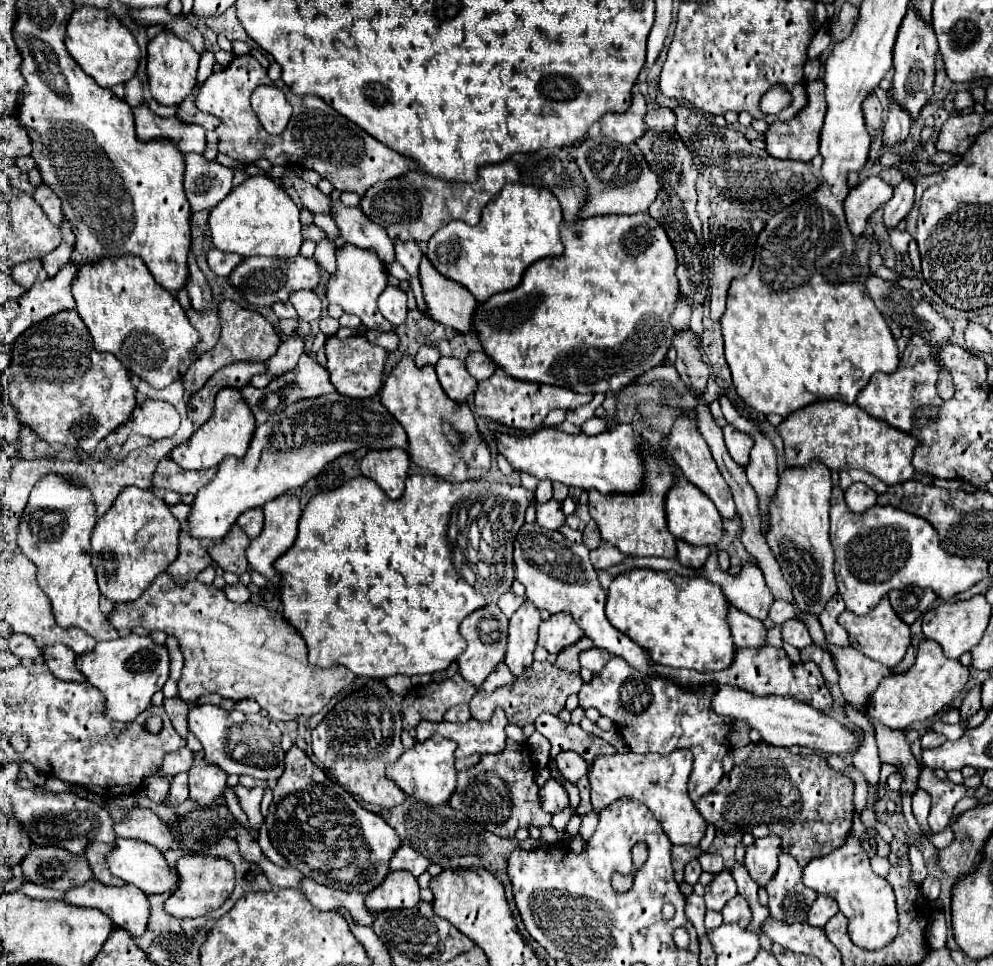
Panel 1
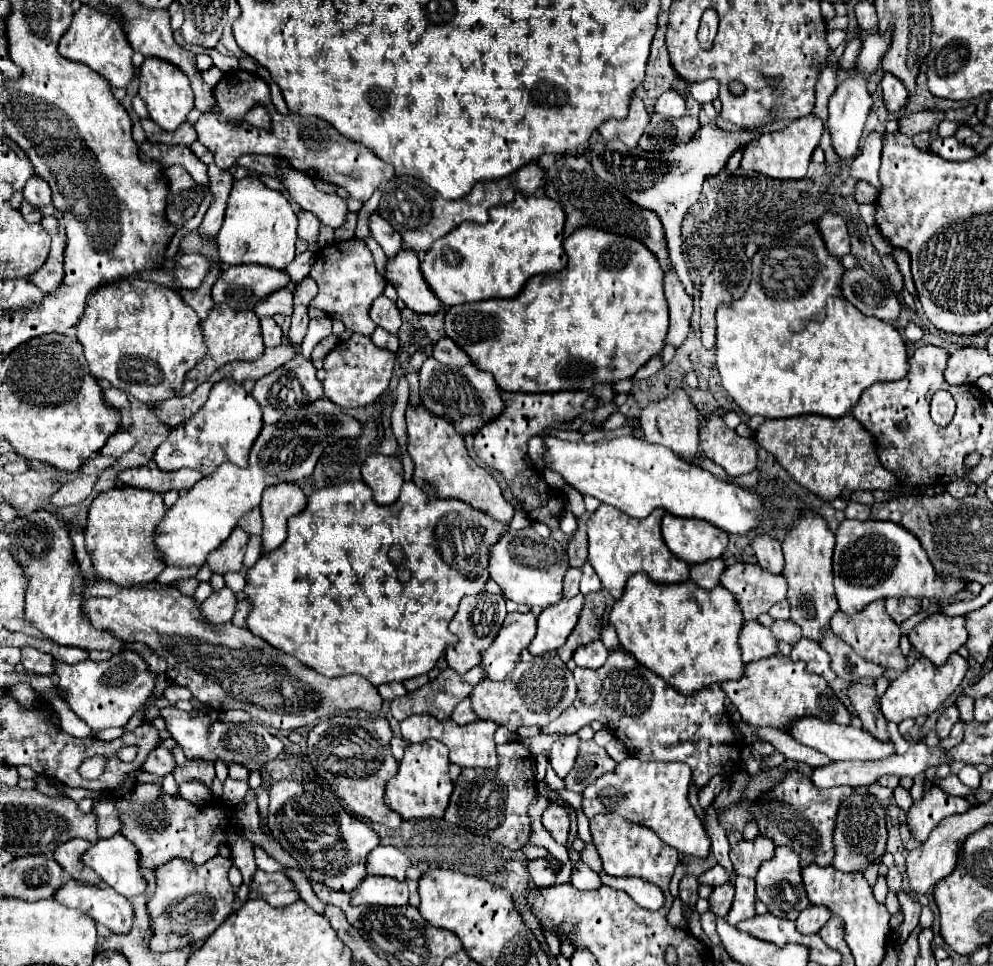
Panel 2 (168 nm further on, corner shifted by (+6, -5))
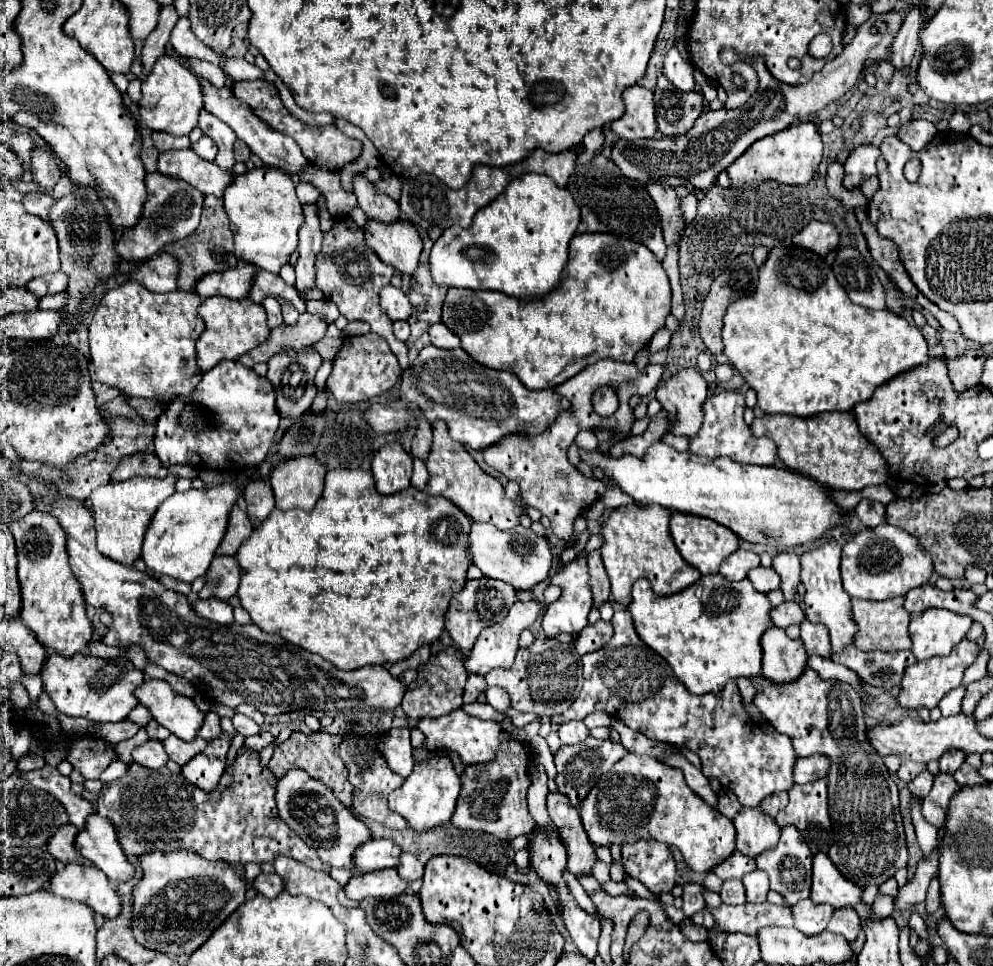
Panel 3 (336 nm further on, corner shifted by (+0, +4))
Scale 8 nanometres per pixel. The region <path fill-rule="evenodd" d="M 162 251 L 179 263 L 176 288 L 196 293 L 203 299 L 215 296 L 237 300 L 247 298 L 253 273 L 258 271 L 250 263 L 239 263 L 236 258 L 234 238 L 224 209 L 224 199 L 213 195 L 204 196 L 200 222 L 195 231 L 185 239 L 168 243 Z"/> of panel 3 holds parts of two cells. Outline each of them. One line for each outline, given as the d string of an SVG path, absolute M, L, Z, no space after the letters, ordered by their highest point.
M213 195L204 196L200 222L195 231L185 239L168 243L162 251L171 255L176 263L179 263L176 288L182 291L192 292L195 283L202 279L203 275L237 268L239 261L234 253L234 238L224 209L224 199Z
M239 263L234 270L203 275L193 287L192 293L200 298L222 296L231 299L245 299L251 287L253 273L258 271L250 263Z

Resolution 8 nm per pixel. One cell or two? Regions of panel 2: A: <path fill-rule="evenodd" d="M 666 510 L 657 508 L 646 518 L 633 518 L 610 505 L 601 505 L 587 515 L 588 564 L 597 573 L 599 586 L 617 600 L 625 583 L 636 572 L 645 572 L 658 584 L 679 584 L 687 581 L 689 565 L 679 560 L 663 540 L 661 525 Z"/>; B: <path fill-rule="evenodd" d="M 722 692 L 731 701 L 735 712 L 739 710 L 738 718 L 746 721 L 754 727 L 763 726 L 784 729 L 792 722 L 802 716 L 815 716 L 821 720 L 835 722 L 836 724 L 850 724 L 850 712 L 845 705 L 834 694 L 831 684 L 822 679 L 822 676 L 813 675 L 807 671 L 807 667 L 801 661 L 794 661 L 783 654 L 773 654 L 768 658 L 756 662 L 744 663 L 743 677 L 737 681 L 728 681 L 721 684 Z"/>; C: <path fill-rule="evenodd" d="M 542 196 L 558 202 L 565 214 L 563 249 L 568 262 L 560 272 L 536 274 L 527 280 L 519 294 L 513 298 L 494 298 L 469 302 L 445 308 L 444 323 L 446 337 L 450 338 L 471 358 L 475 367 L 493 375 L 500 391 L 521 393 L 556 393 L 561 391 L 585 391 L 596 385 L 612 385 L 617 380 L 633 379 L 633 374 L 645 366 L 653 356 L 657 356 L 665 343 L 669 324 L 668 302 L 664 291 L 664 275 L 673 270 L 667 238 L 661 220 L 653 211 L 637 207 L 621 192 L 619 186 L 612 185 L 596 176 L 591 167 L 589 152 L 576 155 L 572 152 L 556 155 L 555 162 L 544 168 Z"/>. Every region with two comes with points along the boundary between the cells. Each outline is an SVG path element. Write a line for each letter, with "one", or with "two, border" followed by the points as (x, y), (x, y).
A: one
B: one
C: two, border (564, 236), (580, 225), (594, 225), (607, 231), (634, 237), (652, 252), (665, 273)

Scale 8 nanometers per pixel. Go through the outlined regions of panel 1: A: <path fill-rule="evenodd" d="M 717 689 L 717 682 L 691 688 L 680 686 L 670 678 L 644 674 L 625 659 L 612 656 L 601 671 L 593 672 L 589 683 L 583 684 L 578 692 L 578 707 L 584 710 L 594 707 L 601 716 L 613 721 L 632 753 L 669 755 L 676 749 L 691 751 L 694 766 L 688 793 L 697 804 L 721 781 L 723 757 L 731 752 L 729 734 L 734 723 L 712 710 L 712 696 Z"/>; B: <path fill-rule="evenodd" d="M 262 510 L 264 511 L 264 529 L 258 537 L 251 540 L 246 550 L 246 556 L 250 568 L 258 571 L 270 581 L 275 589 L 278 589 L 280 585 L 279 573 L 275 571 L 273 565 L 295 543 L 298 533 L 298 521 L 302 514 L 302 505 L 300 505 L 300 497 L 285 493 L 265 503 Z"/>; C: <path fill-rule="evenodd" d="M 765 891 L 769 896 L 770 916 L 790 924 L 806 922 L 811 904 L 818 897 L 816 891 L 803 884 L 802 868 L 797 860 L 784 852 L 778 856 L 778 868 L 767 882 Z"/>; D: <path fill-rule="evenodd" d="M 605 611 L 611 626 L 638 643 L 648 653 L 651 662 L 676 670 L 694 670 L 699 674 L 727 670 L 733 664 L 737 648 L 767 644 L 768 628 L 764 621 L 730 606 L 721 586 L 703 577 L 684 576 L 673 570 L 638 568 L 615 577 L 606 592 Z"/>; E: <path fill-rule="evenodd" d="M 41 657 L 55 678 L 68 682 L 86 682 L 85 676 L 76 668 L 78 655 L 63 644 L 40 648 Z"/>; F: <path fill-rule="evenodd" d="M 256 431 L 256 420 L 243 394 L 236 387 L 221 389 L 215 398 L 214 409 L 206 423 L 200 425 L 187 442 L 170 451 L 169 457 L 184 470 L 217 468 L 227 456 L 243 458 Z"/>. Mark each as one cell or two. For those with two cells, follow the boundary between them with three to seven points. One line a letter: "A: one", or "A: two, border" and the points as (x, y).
A: one
B: one
C: one
D: two, border (730, 606), (726, 619), (730, 627), (731, 638), (737, 647)
E: one
F: one

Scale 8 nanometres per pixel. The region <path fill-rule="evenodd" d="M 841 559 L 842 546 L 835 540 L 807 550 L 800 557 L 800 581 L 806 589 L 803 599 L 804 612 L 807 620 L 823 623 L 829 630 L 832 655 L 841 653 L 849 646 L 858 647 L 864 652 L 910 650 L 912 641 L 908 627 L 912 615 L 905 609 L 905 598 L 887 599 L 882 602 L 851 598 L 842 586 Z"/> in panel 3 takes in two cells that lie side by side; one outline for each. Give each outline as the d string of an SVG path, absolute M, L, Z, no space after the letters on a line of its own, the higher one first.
M835 540L824 542L821 546L805 551L800 557L800 581L806 589L803 608L807 620L823 623L829 630L832 655L854 646L858 626L852 614L852 598L842 586L840 562L842 546Z
M904 597L887 599L882 602L852 598L852 614L858 626L854 647L858 647L860 651L864 652L910 650L912 641L908 627L912 620L912 615L905 609L904 601Z

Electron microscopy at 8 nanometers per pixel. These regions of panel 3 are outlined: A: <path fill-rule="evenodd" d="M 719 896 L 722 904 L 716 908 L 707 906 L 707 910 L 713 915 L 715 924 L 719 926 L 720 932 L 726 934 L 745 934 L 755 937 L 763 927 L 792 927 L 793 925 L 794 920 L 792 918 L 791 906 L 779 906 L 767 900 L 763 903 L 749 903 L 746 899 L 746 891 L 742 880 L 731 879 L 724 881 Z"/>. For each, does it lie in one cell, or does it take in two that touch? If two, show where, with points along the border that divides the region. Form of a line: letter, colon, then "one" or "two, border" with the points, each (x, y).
A: two, border (748, 902), (742, 904), (722, 903)

